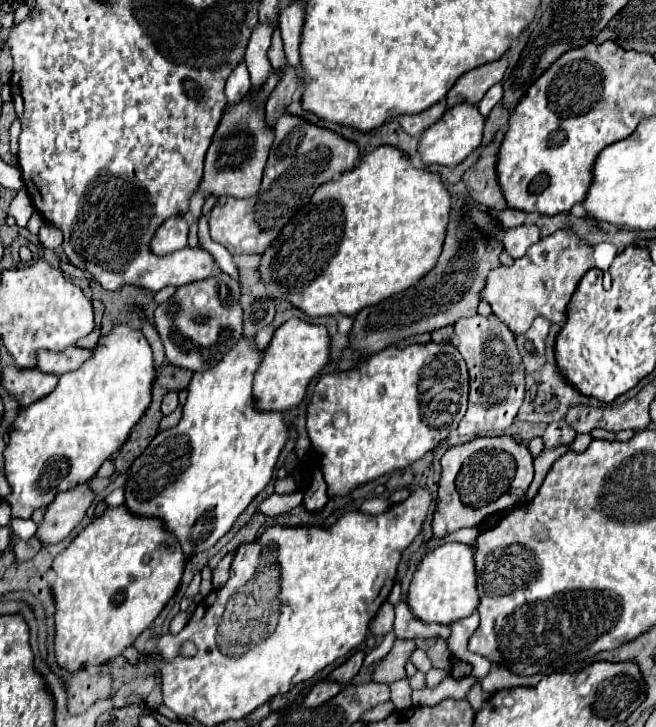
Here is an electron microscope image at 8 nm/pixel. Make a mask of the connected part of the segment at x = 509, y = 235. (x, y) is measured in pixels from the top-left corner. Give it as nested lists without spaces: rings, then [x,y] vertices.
[[[521,224],[505,232],[503,246],[513,258],[521,258],[533,244],[539,242],[539,238],[541,238],[541,232],[535,224]]]

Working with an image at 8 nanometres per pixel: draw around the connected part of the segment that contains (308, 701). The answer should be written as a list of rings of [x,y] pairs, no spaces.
[[[317,682],[317,684],[311,688],[311,692],[307,694],[307,698],[303,700],[303,706],[305,706],[307,710],[311,710],[311,708],[315,708],[315,706],[321,706],[321,704],[325,704],[327,700],[331,700],[335,694],[339,694],[339,690],[341,690],[341,686],[339,686],[337,682]]]

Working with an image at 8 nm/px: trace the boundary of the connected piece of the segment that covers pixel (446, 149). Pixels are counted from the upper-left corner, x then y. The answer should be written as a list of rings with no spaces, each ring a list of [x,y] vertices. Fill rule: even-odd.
[[[457,104],[451,110],[447,110],[427,132],[423,132],[419,142],[419,154],[425,164],[443,164],[443,166],[457,166],[461,160],[465,160],[483,138],[483,126],[485,118],[479,114],[477,106],[473,104]]]

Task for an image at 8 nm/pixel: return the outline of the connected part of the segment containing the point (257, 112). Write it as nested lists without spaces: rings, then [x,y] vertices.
[[[249,98],[243,100],[243,106],[235,106],[235,110],[225,110],[219,130],[207,150],[205,172],[197,192],[189,198],[189,212],[199,214],[205,196],[235,196],[235,198],[249,198],[255,196],[261,186],[263,166],[267,162],[269,146],[273,142],[273,128],[265,124],[265,110],[255,108],[249,104]]]

